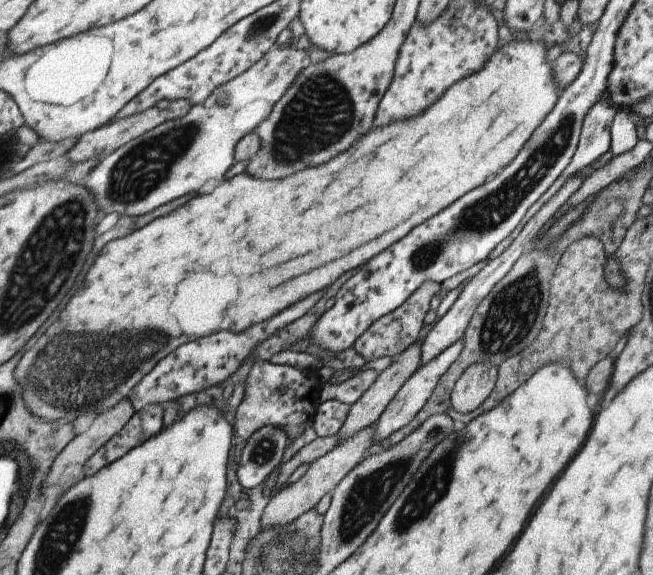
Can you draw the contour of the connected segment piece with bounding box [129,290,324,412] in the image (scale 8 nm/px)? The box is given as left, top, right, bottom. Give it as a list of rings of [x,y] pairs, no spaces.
[[[324,290],[314,292],[314,294],[306,296],[306,298],[302,298],[302,302],[298,300],[298,302],[294,302],[294,306],[288,306],[286,310],[278,312],[270,320],[258,322],[258,326],[250,326],[250,330],[248,328],[242,330],[242,332],[222,330],[218,334],[212,334],[212,336],[198,338],[194,342],[182,344],[172,354],[168,354],[166,358],[162,358],[144,378],[141,378],[138,385],[131,391],[129,398],[134,411],[138,412],[138,410],[142,410],[144,406],[149,406],[152,402],[154,404],[165,404],[166,402],[170,402],[170,400],[177,400],[182,396],[202,392],[206,388],[211,388],[212,386],[216,386],[216,384],[222,384],[228,376],[232,376],[238,370],[238,366],[250,356],[250,352],[262,340],[270,338],[274,332],[282,330],[290,322],[294,322],[294,320],[304,316],[322,296],[324,296]]]

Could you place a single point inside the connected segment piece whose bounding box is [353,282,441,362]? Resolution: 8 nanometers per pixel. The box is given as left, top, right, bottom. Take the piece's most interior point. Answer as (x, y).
(393, 333)

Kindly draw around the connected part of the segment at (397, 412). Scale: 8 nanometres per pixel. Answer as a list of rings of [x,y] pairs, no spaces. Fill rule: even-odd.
[[[460,338],[455,344],[448,346],[444,352],[440,352],[434,360],[430,360],[428,364],[422,364],[408,380],[400,390],[398,394],[392,398],[392,402],[388,404],[384,413],[378,418],[378,421],[374,426],[374,443],[378,440],[384,440],[384,438],[390,437],[394,432],[404,428],[407,424],[414,419],[414,416],[420,412],[424,407],[424,404],[430,399],[430,396],[436,390],[442,374],[456,362],[456,358],[460,356],[460,352],[464,349],[464,340]]]

